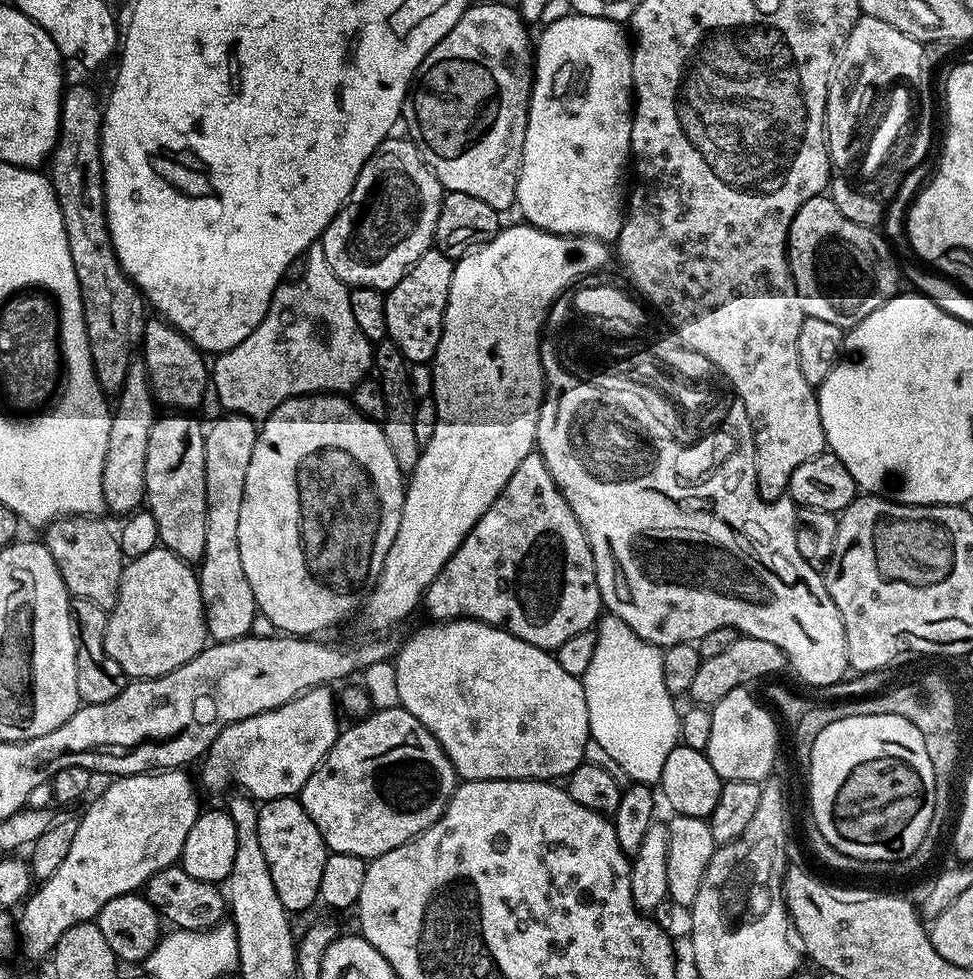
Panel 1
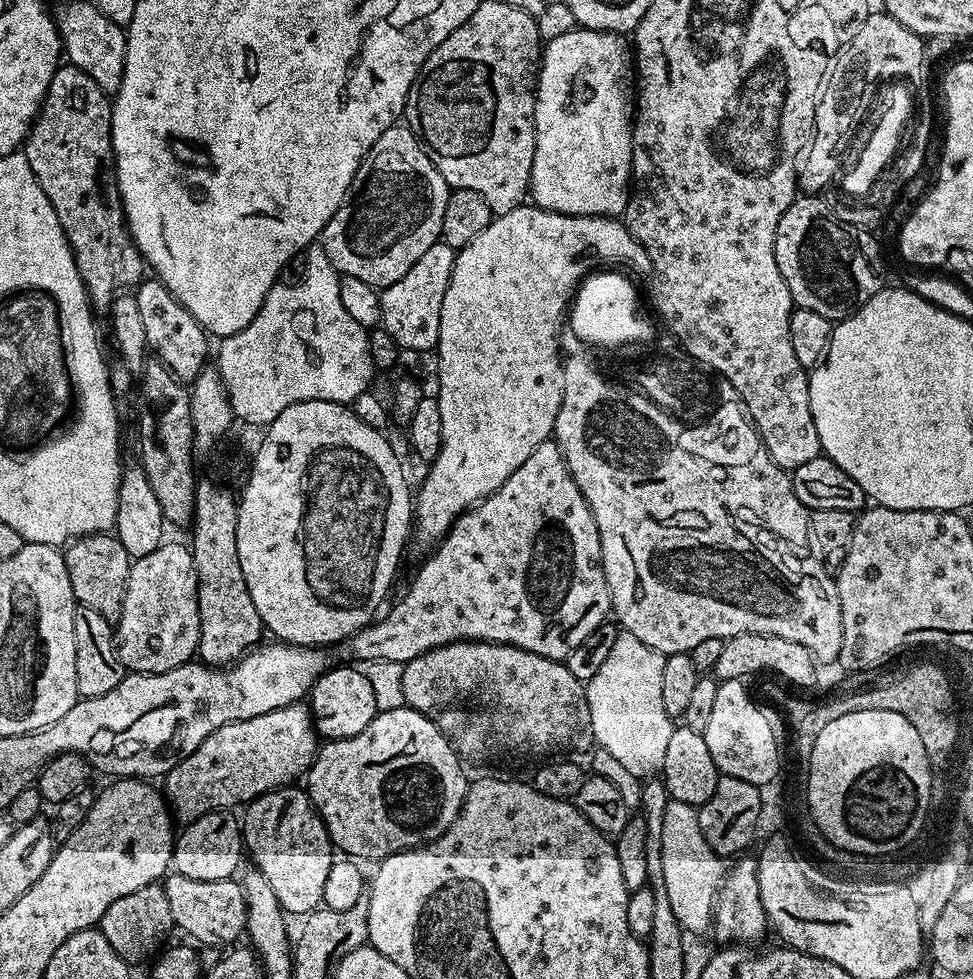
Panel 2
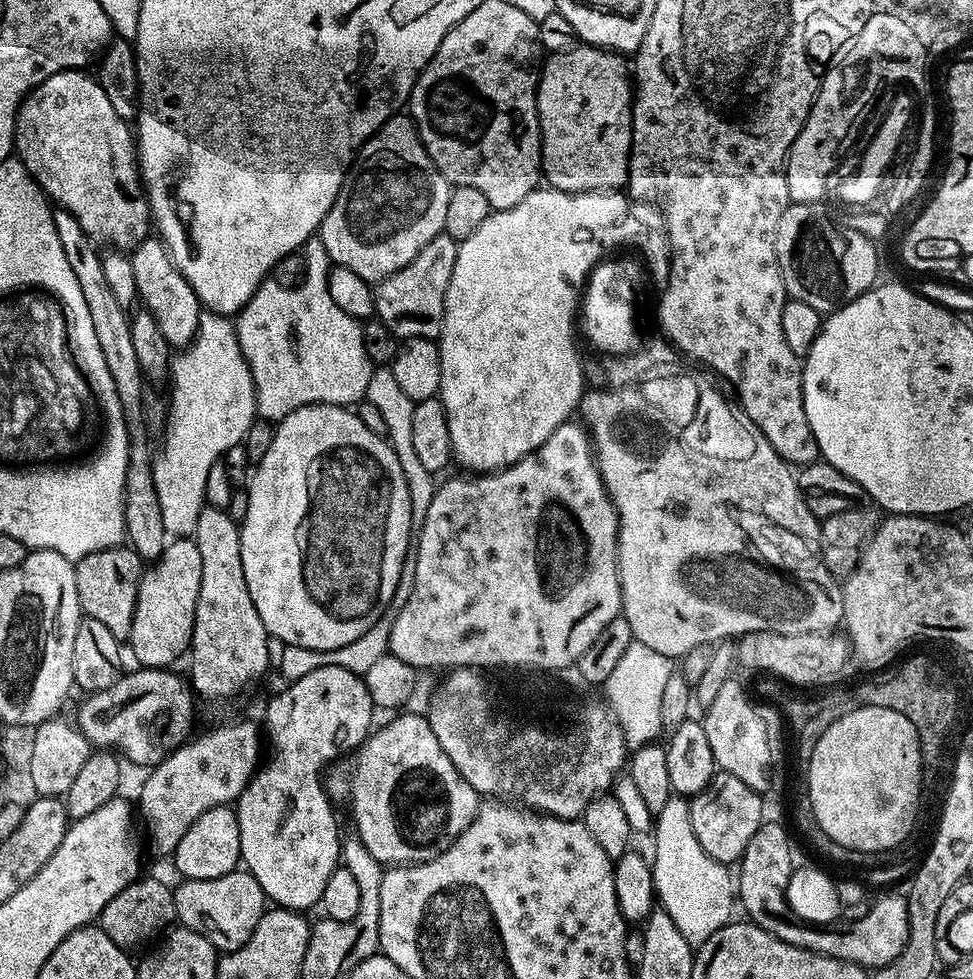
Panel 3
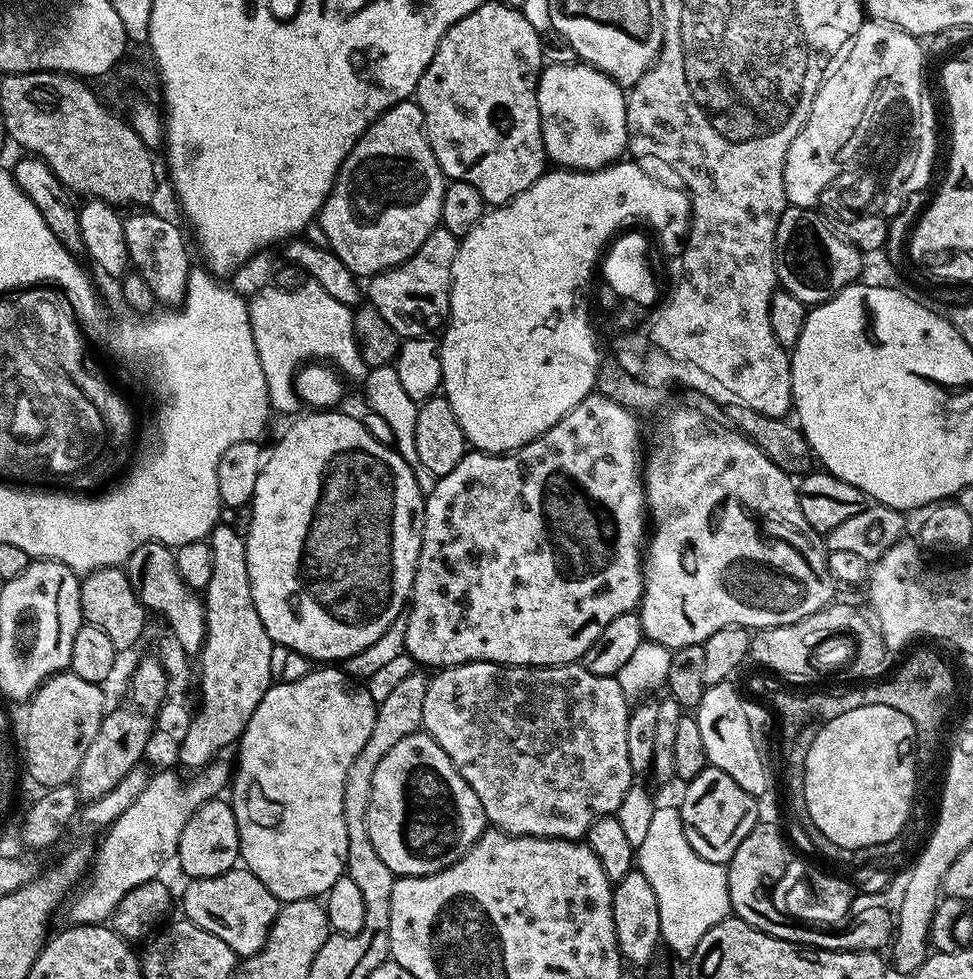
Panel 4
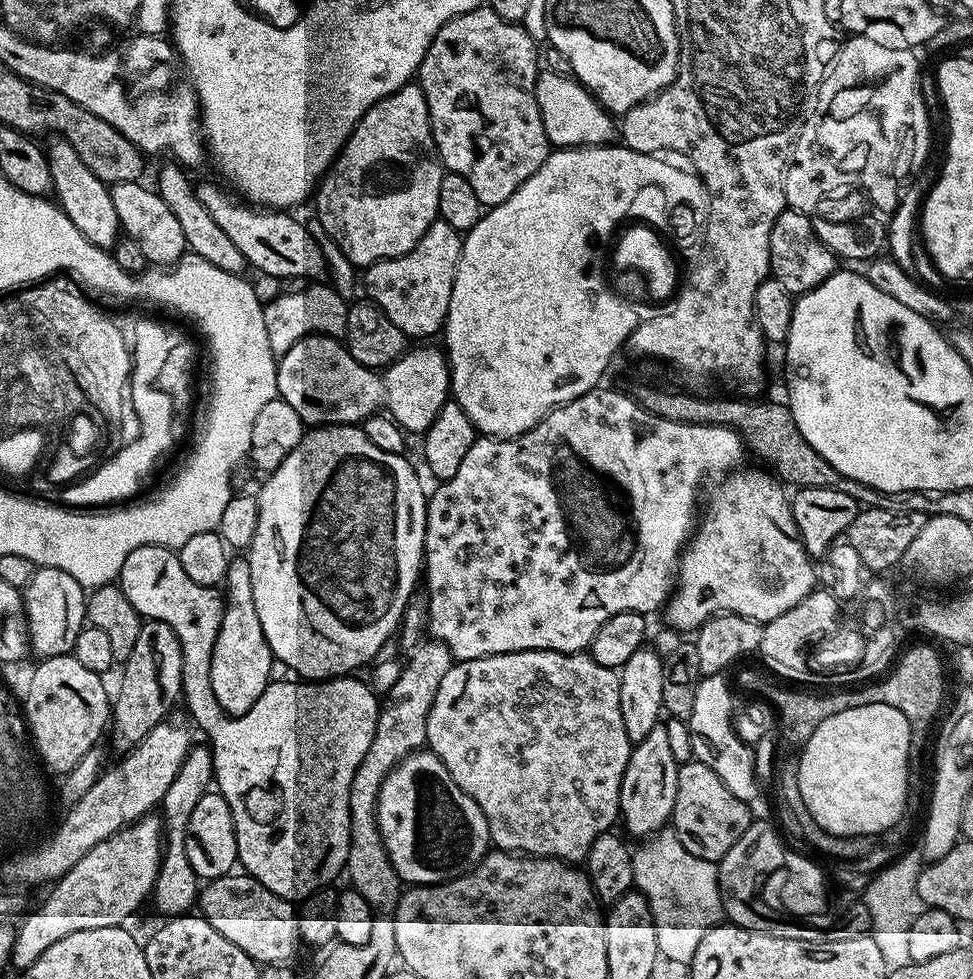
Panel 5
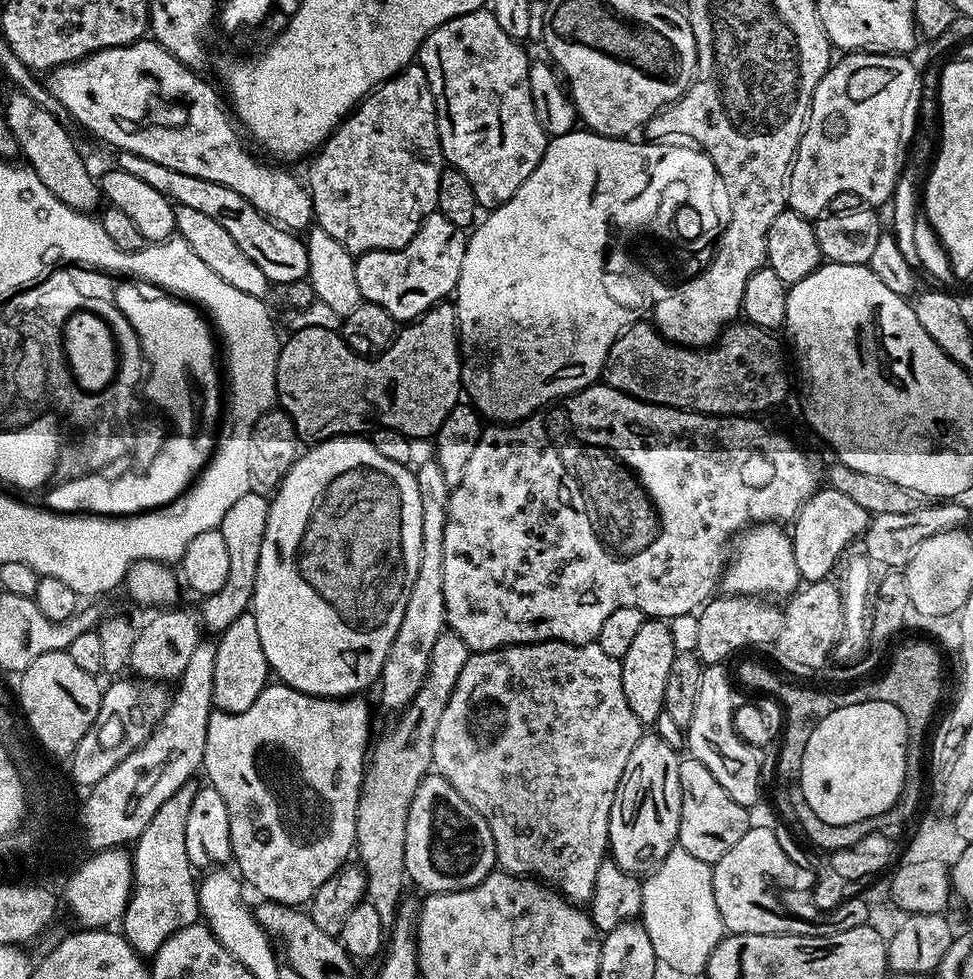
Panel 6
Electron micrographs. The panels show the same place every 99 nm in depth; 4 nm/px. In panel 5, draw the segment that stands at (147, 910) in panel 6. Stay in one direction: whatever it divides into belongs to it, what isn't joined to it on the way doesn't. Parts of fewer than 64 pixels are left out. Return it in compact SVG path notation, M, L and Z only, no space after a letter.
M193 746L189 748L178 774L174 774L174 780L170 782L164 799L158 805L162 813L163 844L160 869L156 875L156 884L152 887L150 900L151 903L156 903L157 910L162 914L161 917L171 918L191 913L197 903L198 877L186 858L184 831L190 822L190 813L194 810L194 806L198 806L199 800L209 792L213 784L214 762L211 747Z

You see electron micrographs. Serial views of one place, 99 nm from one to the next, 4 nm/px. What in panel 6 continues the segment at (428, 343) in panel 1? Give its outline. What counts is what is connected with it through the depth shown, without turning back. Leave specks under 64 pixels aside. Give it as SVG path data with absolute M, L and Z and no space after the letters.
M438 210L430 213L422 222L418 234L414 234L414 238L406 242L406 246L398 250L362 252L355 257L355 277L358 278L362 301L382 306L382 310L386 310L386 314L390 314L398 322L417 320L436 304L445 303L455 293L456 283L462 274L462 258L466 258L467 245L468 236L465 229L454 226L454 222L450 222L450 218L446 218Z

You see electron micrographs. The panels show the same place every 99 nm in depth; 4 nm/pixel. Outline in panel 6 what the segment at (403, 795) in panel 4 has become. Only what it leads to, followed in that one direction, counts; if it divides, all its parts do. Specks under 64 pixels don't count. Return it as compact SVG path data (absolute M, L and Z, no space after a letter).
M429 774L414 790L414 798L410 802L410 810L406 818L406 876L421 888L421 893L457 892L470 886L478 886L478 882L486 879L497 867L494 838L490 834L490 826L486 826L486 818L446 782L439 774Z

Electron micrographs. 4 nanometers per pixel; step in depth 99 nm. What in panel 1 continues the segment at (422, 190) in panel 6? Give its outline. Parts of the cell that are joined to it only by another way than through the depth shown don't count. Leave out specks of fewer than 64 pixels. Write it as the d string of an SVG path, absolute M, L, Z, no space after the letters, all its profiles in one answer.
M407 138L396 139L384 140L378 150L374 150L366 166L362 166L354 190L350 190L348 200L340 207L330 226L326 226L322 237L326 259L342 283L352 288L377 288L385 294L402 282L410 266L422 258L427 248L433 247L440 203L446 195L416 145Z

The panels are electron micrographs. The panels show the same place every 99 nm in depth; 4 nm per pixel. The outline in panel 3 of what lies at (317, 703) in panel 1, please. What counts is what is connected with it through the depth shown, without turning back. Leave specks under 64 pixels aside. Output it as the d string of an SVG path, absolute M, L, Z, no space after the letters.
M240 720L237 724L224 724L221 728L216 728L213 732L208 732L205 736L200 736L195 740L195 738L189 739L187 742L180 745L179 748L172 749L159 764L155 765L151 769L152 772L144 780L144 785L140 788L140 808L138 804L138 816L144 819L144 824L148 827L148 836L152 839L152 844L160 852L168 852L168 854L175 853L178 842L182 842L182 834L186 834L186 830L194 823L199 816L206 814L206 810L211 808L222 808L231 805L233 802L239 800L242 790L247 784L249 784L256 775L258 769L262 764L262 752L260 756L260 740L262 744L262 728L259 723L251 724L248 720Z

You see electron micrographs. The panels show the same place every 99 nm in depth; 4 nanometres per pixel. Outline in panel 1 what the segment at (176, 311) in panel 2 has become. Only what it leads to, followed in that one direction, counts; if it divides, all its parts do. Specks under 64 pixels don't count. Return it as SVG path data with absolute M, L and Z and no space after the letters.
M162 318L155 319L145 321L144 337L140 343L144 369L148 371L148 381L152 387L155 403L160 406L165 404L165 409L168 410L199 409L203 402L203 394L210 385L209 361L205 353L194 347L169 322Z

